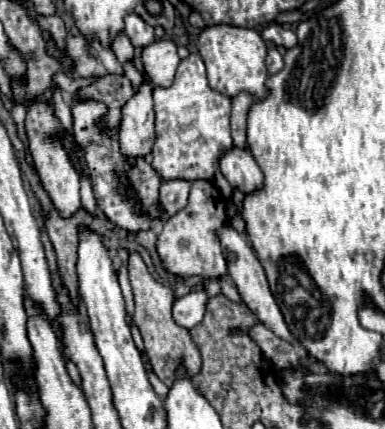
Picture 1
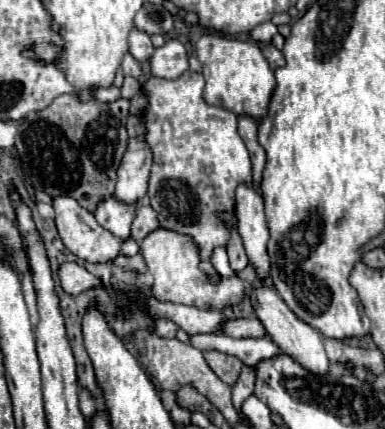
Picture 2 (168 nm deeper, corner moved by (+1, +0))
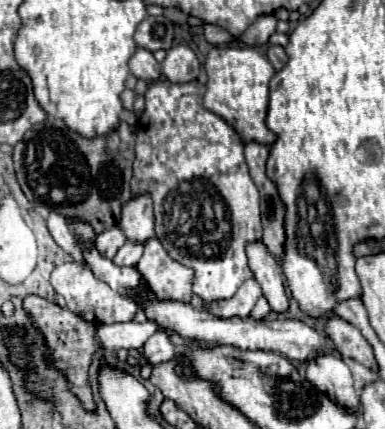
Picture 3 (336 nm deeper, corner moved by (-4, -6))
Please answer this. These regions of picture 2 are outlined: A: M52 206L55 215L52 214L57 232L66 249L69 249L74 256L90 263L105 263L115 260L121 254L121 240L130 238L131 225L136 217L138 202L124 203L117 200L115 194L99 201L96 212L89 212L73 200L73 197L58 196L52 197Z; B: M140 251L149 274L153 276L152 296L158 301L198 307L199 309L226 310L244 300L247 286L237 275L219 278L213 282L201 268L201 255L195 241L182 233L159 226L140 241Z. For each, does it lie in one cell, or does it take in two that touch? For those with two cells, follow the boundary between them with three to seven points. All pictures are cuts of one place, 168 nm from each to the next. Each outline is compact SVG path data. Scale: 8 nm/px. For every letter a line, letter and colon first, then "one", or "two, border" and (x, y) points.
A: two, border (95, 213), (97, 222), (120, 240)
B: one

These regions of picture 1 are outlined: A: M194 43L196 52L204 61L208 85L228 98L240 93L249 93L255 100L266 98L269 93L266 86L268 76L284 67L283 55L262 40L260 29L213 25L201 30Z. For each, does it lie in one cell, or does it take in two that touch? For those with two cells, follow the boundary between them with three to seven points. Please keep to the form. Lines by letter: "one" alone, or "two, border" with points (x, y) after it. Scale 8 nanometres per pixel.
A: two, border (268, 46), (264, 64), (269, 74)

